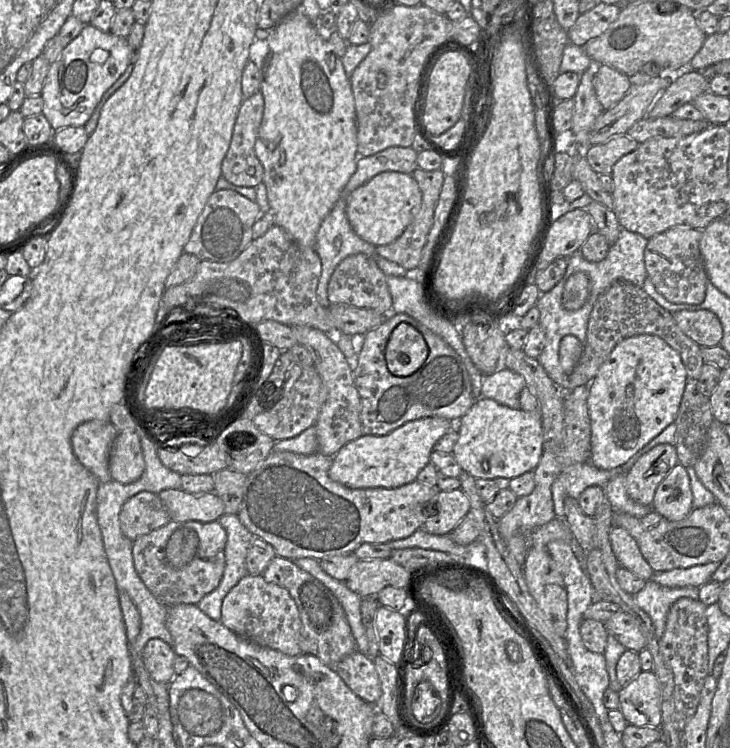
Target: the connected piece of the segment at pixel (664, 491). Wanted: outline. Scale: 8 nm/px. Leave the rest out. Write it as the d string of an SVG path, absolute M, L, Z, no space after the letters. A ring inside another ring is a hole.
M678 463L657 487L652 502L653 511L669 521L682 521L694 509L692 503L687 470Z

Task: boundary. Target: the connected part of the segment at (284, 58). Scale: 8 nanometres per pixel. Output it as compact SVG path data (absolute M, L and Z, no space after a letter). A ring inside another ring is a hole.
M299 7L281 20L267 38L269 51L261 67L260 91L264 97L264 112L259 133L255 142L255 154L263 165L263 182L266 185L270 212L274 224L283 228L299 245L314 248L319 227L338 201L340 194L357 168L357 122L355 100L349 77L342 65L341 57L332 50L331 45L318 32L311 21L299 11Z

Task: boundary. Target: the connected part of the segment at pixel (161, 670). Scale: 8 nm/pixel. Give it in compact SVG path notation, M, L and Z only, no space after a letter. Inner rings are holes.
M150 639L141 653L150 677L162 684L169 684L175 677L173 668L176 653L173 647L161 639Z

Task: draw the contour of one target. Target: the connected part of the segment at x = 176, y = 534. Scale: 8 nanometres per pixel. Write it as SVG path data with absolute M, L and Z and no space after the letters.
M170 520L163 527L133 541L135 570L152 595L166 607L196 605L215 590L222 579L226 541L227 533L218 521Z

